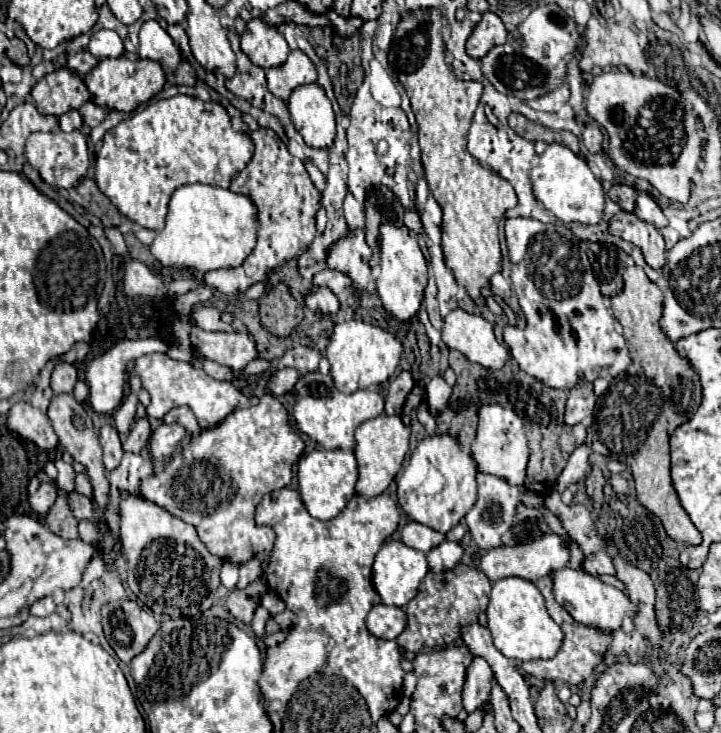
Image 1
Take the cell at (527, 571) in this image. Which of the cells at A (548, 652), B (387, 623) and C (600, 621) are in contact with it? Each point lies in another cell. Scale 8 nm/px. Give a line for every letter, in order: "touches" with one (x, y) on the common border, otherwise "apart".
A: touches (516, 577)
B: apart
C: touches (559, 570)

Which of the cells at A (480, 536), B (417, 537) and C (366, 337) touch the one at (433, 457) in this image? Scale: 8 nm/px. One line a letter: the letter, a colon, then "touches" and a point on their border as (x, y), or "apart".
A: touches (475, 499)
B: touches (428, 526)
C: apart

